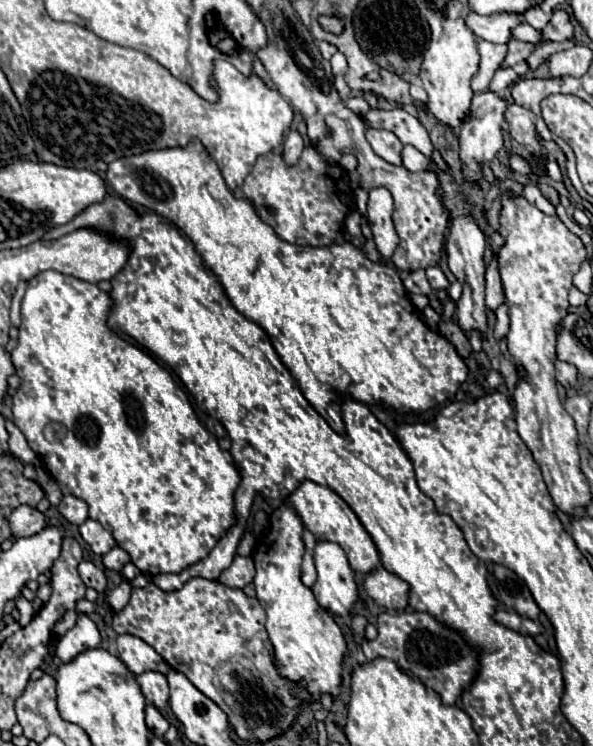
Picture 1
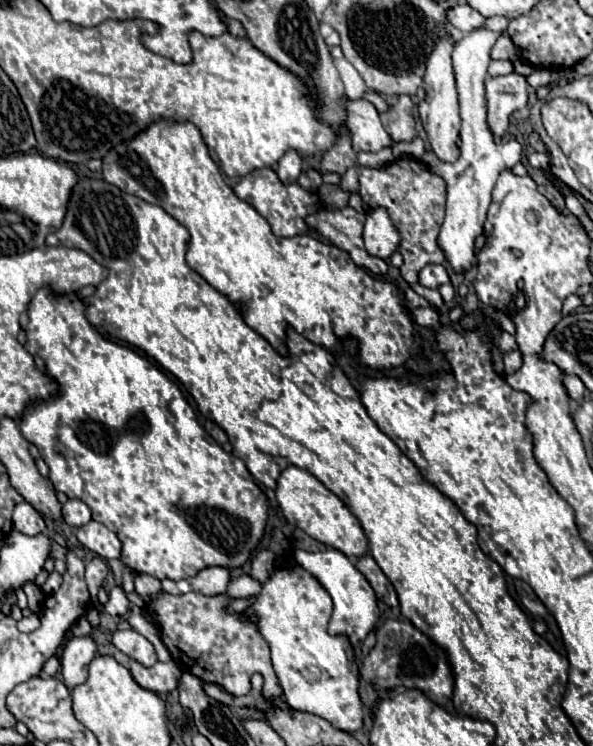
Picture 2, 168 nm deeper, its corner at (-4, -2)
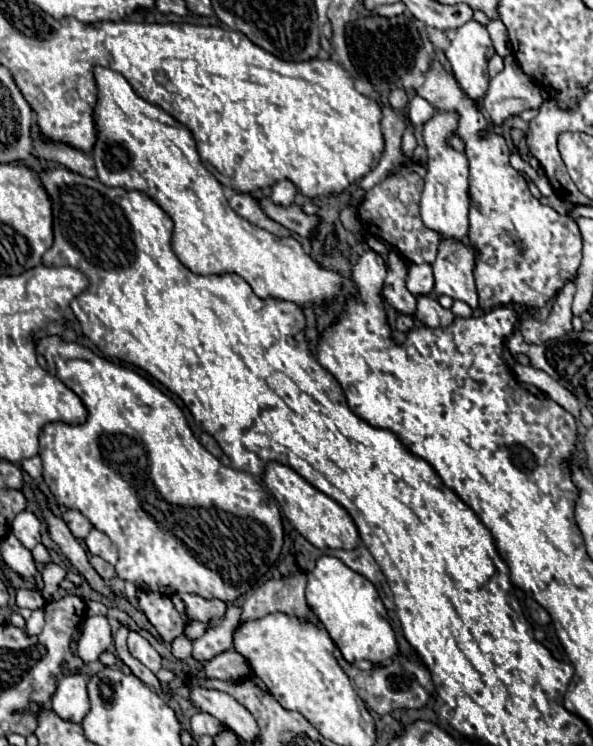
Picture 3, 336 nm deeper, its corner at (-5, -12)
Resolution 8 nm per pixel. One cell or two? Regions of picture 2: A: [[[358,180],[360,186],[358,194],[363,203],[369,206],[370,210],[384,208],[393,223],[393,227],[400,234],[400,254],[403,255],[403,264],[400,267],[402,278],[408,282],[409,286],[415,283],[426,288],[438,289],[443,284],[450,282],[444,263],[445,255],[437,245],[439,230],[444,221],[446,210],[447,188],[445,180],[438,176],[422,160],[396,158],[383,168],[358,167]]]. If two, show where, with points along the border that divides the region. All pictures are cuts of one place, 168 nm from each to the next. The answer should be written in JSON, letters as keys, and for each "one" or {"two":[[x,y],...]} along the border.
{"A":{"two":[[443,265],[441,263],[425,265],[417,274],[418,282]]}}

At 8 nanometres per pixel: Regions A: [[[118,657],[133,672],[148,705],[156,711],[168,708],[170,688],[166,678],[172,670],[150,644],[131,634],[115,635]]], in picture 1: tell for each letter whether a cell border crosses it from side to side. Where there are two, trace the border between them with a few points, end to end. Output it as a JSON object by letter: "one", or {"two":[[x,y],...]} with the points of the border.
{"A":{"two":[[165,675],[160,671],[145,671],[136,676]]}}

